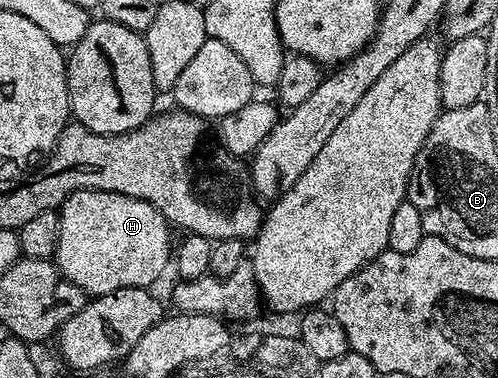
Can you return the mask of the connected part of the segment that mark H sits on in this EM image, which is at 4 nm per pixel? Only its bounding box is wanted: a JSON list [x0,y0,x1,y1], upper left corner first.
[52,188,171,297]

